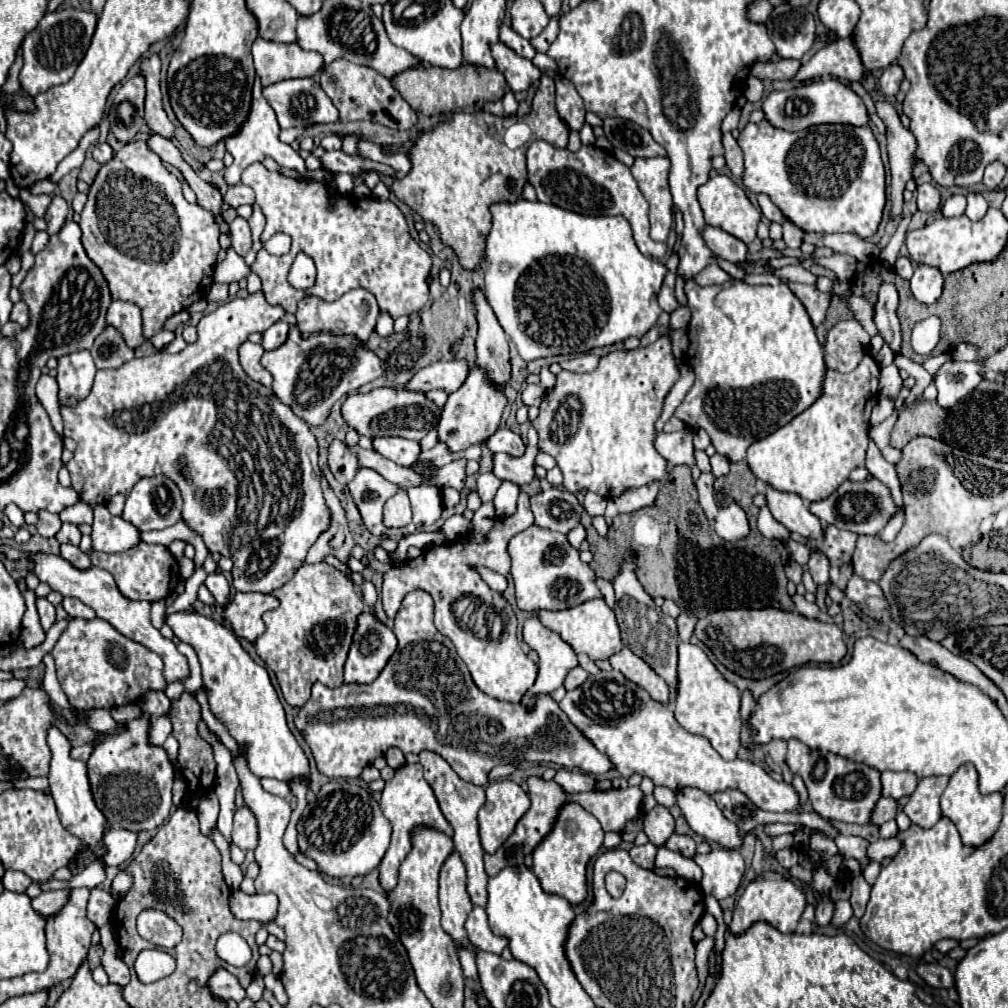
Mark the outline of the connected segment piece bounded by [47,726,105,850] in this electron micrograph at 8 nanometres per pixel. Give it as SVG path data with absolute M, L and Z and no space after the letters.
M49 728L49 736L47 736L49 748L53 752L53 760L51 760L51 772L49 772L49 784L51 784L51 796L55 800L61 824L65 826L65 830L73 836L77 836L81 840L81 848L83 850L93 850L97 846L97 842L103 838L103 826L105 826L105 816L99 812L99 808L95 808L95 802L91 800L91 790L89 790L89 780L87 780L87 768L81 760L73 760L69 756L71 744L67 742L67 738L55 728Z

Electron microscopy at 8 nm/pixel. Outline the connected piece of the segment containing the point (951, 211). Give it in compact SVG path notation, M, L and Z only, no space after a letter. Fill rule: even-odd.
M953 194L951 198L945 200L945 204L941 206L941 212L945 218L949 216L961 216L965 214L965 208L967 208L967 200L963 194Z

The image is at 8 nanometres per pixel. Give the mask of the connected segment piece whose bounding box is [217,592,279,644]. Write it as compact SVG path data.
M237 592L227 608L217 608L219 616L227 620L233 628L233 632L239 638L245 638L247 642L255 642L263 632L265 624L261 620L263 612L275 608L279 602L269 596L269 594L257 594L257 592L247 592L241 594Z

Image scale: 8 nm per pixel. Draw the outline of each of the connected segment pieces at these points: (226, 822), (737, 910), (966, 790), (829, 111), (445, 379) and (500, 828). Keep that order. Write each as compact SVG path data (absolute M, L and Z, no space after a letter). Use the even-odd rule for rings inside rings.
M199 722L201 736L213 746L215 750L215 762L217 762L217 778L215 778L215 794L221 802L221 814L217 828L225 836L227 842L231 842L231 830L233 830L233 812L235 812L235 792L239 788L239 778L233 766L233 758L229 750L217 742L215 734L205 726L205 722Z
M761 872L755 876L755 880L745 888L745 892L741 894L739 902L733 908L733 920L729 924L729 930L735 934L745 932L753 922L765 920L771 926L775 926L779 932L787 934L787 932L795 932L797 922L805 910L805 892L801 886L797 886L789 876L783 876L779 872Z
M963 764L951 778L949 778L949 786L945 788L943 796L941 796L941 810L943 816L951 818L953 824L957 826L961 840L967 846L979 846L985 844L999 828L1001 824L1001 812L1003 812L1003 794L1001 792L993 792L993 794L981 794L979 786L977 786L977 770L973 764Z
M825 76L823 80L817 78L811 84L801 84L791 90L771 92L769 98L763 102L765 118L783 130L803 130L815 124L851 124L851 126L867 126L869 116L863 100L843 82L837 78Z
M453 360L453 362L435 362L425 368L421 368L403 388L415 390L415 392L427 392L427 390L443 390L443 392L455 392L463 380L467 378L469 364L465 360Z
M513 780L491 782L485 788L487 802L479 810L479 836L483 850L493 854L529 810L527 792Z

